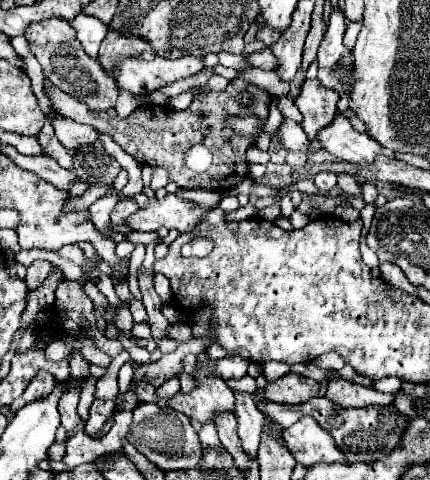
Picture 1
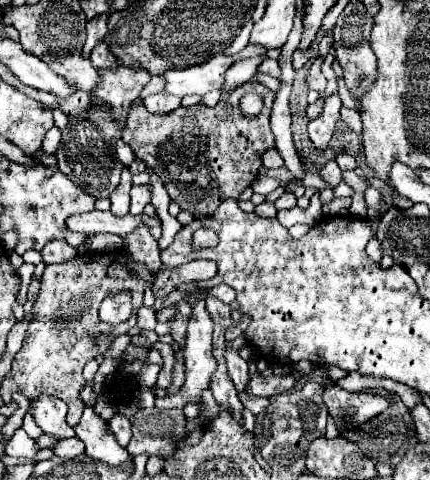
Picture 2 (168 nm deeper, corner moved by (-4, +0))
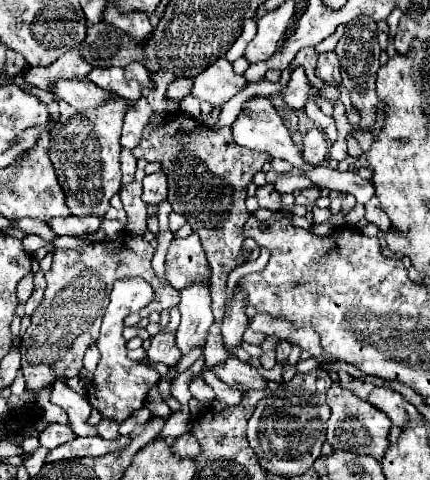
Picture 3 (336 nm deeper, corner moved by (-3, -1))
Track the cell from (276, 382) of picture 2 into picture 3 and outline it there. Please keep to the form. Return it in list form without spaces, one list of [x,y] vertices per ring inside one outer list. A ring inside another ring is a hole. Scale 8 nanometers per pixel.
[[[229,356],[227,362],[223,362],[223,366],[215,366],[213,372],[229,386],[247,386],[247,388],[237,388],[237,390],[263,390],[263,388],[267,388],[267,380],[263,380],[259,376],[259,372],[249,362],[241,362],[235,356]]]

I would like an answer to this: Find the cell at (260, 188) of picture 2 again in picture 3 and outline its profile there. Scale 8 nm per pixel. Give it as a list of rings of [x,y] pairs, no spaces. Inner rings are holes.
[[[283,176],[275,182],[275,186],[279,192],[295,192],[295,190],[303,190],[303,188],[315,186],[315,184],[305,176]]]

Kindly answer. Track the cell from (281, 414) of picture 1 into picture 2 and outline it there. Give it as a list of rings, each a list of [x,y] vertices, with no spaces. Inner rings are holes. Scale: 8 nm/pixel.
[[[240,395],[240,401],[242,401],[244,407],[250,409],[254,415],[258,415],[260,411],[264,411],[264,409],[268,407],[268,399],[258,399],[258,397],[252,397],[252,395],[248,395],[248,397]]]

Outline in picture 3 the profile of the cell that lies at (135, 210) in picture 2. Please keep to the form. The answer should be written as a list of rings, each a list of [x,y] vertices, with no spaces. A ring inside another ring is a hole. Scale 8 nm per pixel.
[[[163,170],[149,174],[143,178],[143,202],[147,204],[159,204],[167,198],[167,174]]]

